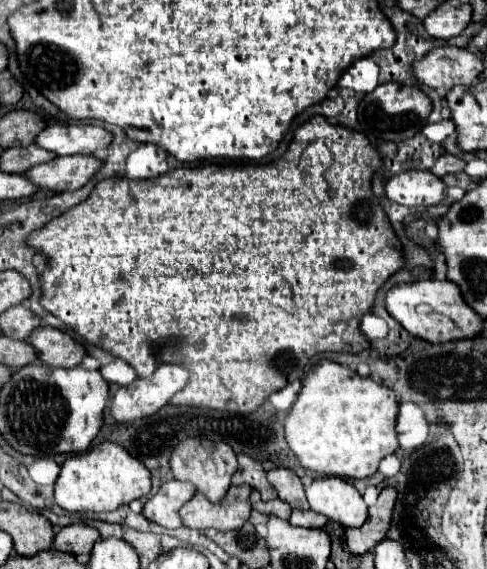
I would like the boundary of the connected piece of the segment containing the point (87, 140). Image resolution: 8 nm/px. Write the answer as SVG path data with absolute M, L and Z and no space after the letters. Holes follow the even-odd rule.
M53 124L37 134L35 144L57 154L93 154L97 150L105 150L111 142L111 134L99 126L61 126ZM81 150L81 152L77 152Z

